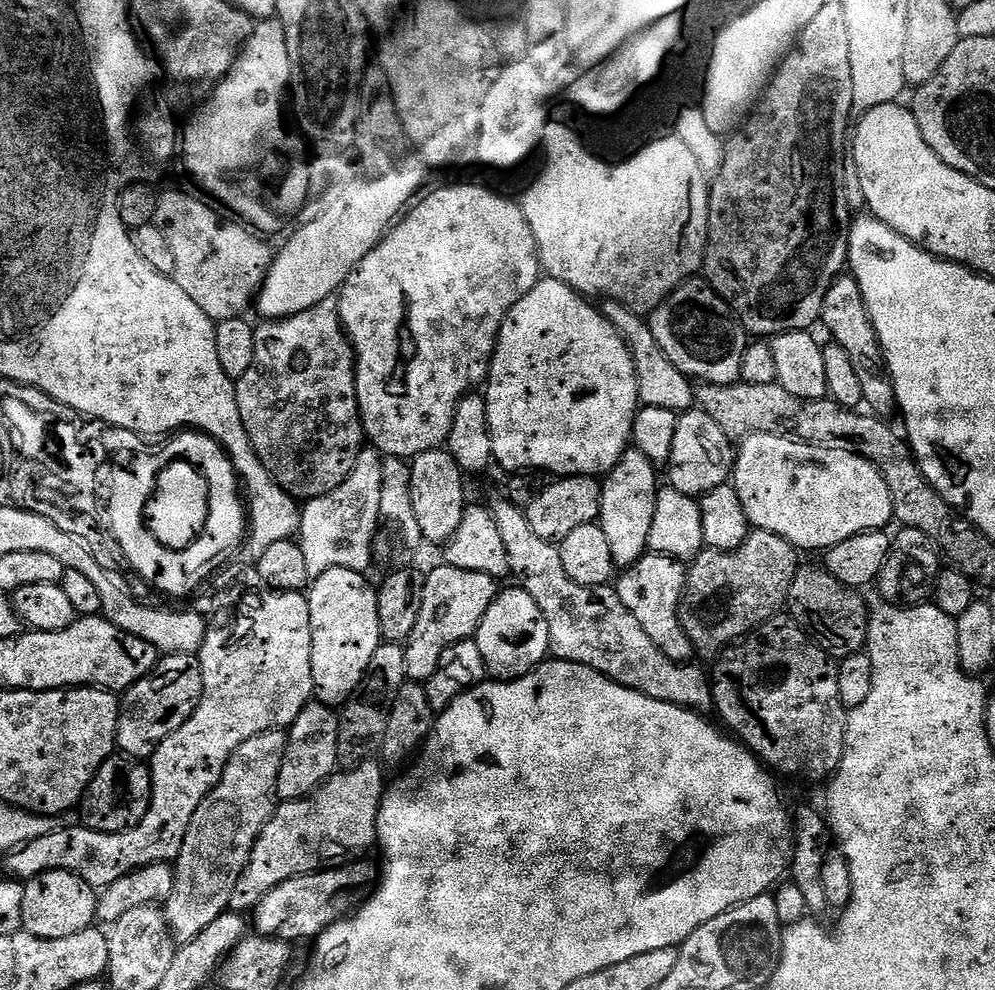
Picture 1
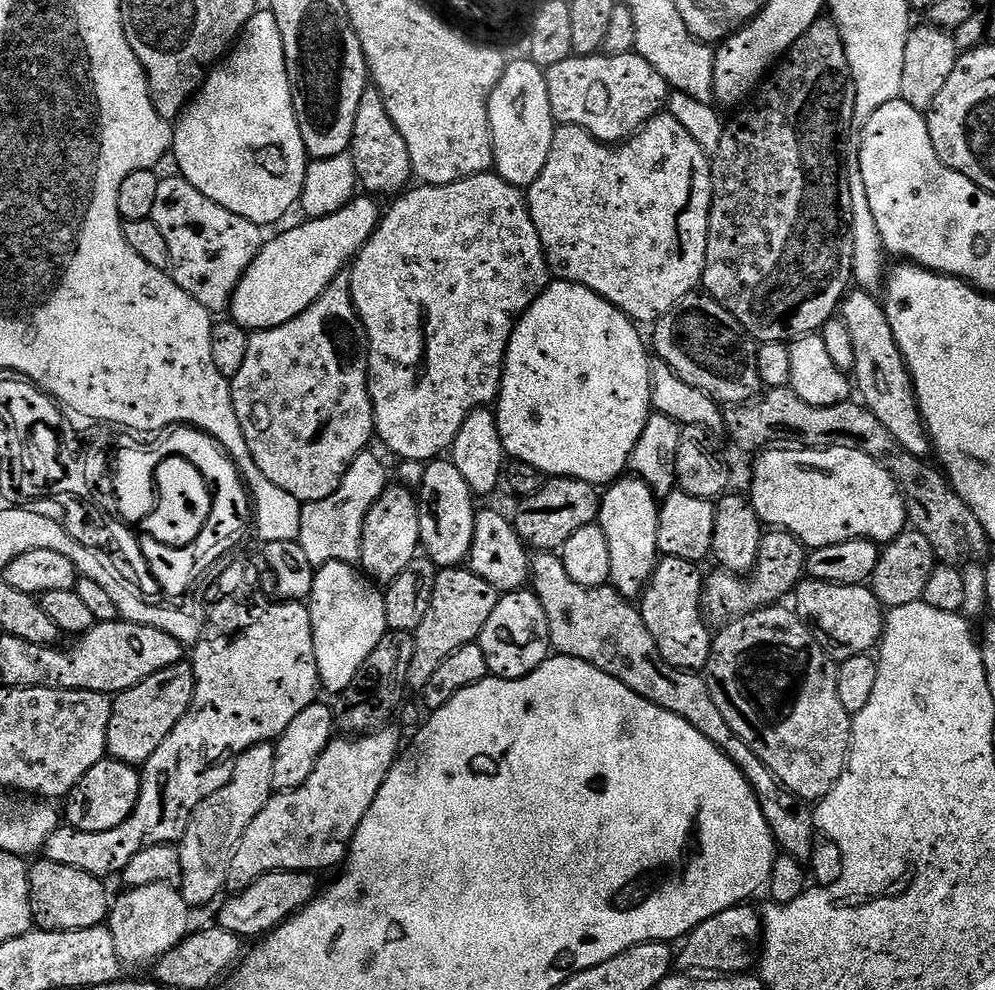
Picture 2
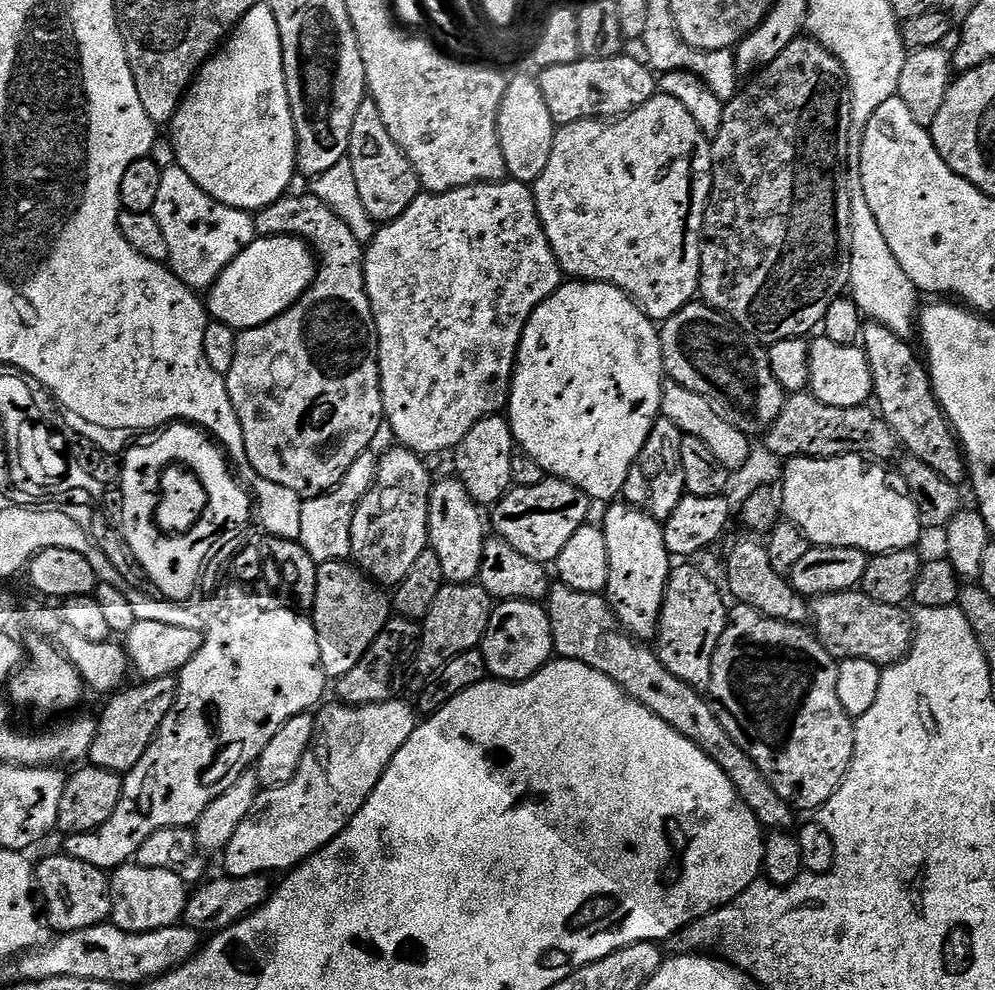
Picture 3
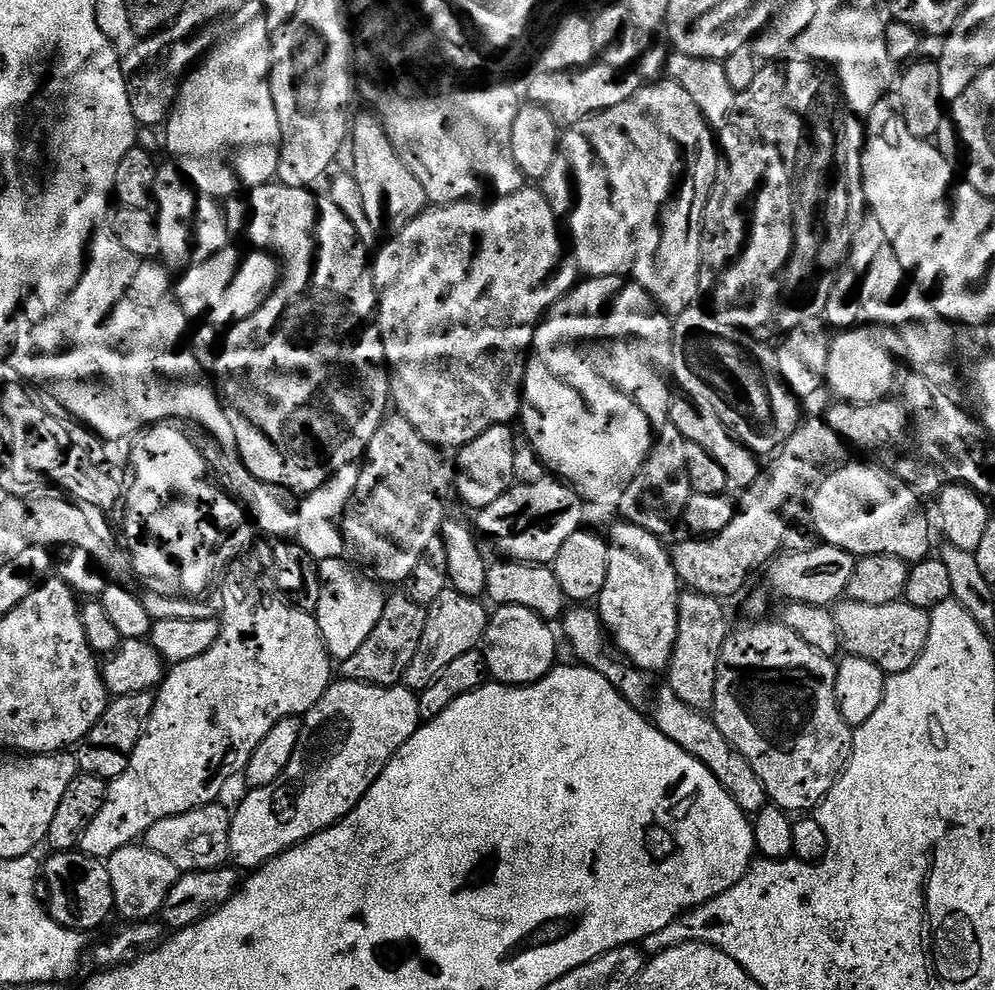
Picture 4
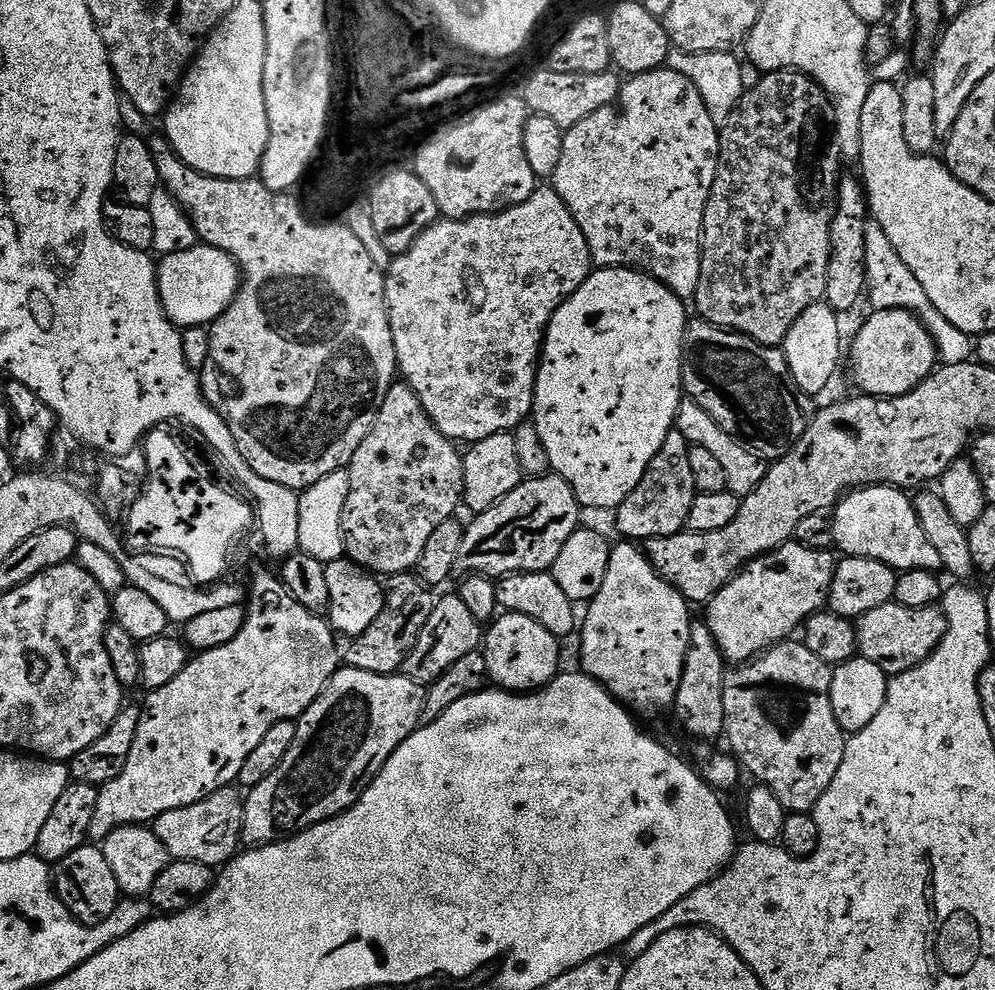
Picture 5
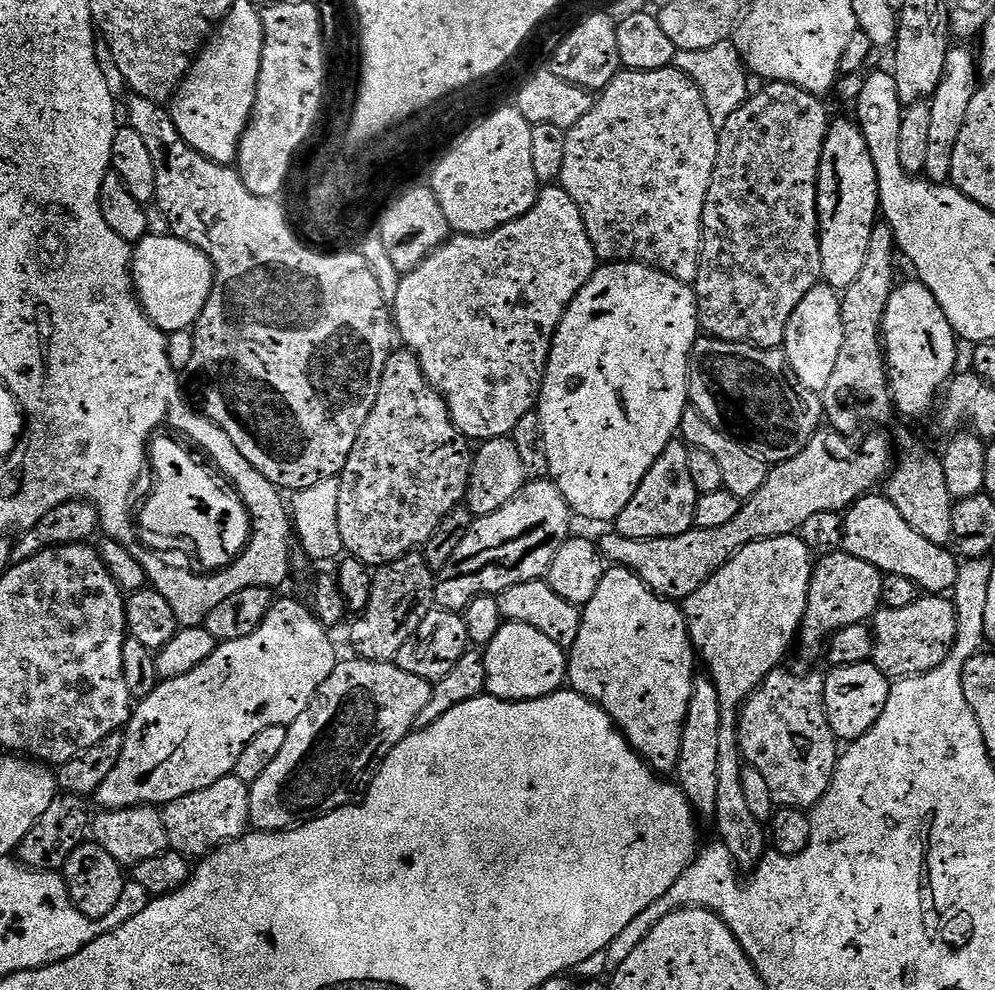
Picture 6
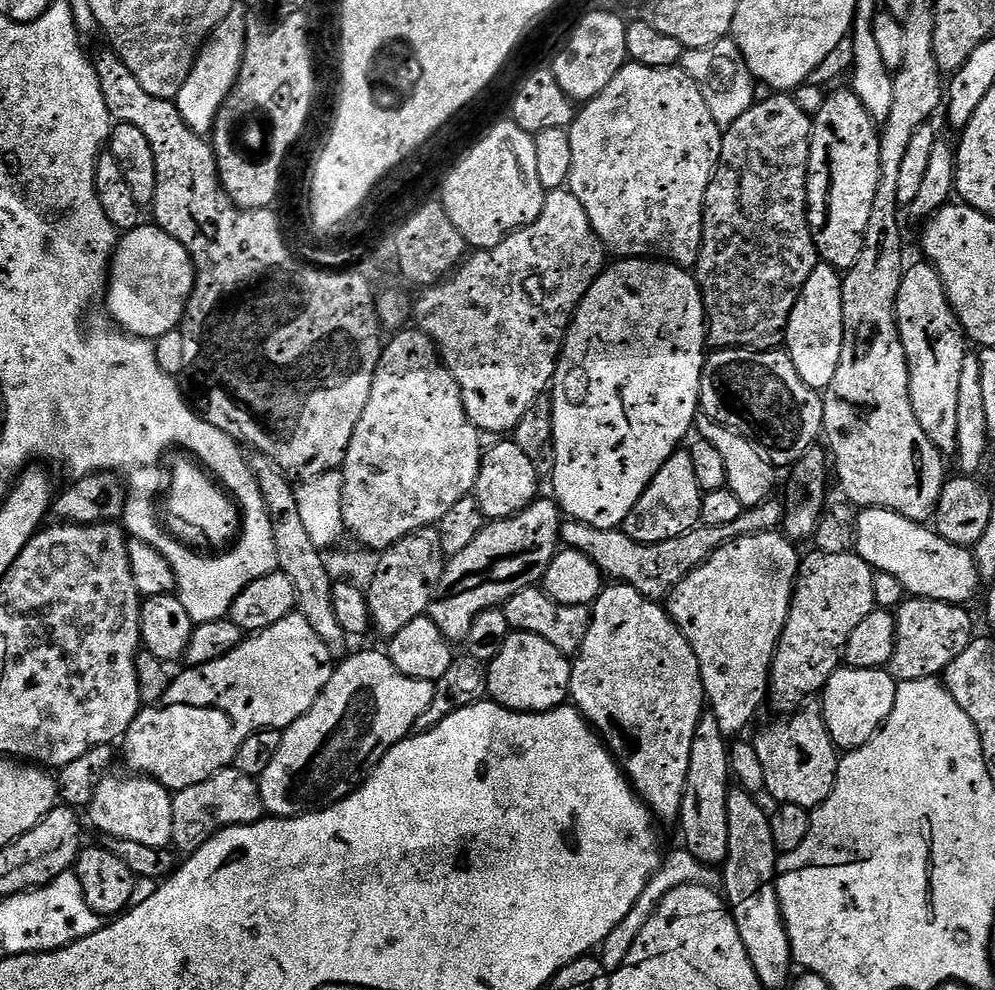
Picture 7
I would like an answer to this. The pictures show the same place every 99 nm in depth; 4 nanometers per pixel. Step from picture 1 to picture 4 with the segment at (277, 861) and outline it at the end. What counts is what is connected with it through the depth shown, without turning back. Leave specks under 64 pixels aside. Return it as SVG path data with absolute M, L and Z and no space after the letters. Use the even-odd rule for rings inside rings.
M343 678L329 684L326 694L322 694L316 705L304 713L294 758L290 758L290 766L286 766L278 782L251 789L247 793L249 796L237 806L236 812L234 808L231 813L228 851L231 863L240 870L261 868L278 854L290 850L295 844L301 844L314 834L346 818L346 814L350 814L354 806L362 802L366 790L374 786L374 782L386 770L394 754L398 754L398 750L406 746L408 739L419 730L421 723L419 695L408 688L383 688L377 684L354 682Z

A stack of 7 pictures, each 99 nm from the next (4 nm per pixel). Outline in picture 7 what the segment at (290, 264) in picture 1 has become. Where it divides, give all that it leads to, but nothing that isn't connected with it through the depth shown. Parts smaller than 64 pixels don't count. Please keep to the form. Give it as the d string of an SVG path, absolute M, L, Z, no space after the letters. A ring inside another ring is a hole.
M152 222L141 223L140 227L125 232L119 237L116 250L112 253L112 266L108 273L108 287L106 289L106 301L108 300L107 315L124 331L129 332L131 336L140 336L143 340L155 341L162 334L170 334L179 329L183 319L184 311L188 309L188 300L192 297L192 291L196 285L196 265L192 262L192 255L186 250L186 246L182 246L182 242L178 242L174 238L170 238L170 234L166 234Z

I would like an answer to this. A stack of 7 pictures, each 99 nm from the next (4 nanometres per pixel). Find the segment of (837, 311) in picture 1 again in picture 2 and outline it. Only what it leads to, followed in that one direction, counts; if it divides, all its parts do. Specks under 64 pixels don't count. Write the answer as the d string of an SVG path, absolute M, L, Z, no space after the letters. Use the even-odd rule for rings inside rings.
M849 291L840 302L839 319L846 322L850 330L850 339L854 341L854 384L859 399L865 408L870 409L874 418L890 430L890 434L902 450L921 458L930 452L928 429L920 417L920 407L916 401L916 390L912 387L912 375L908 373L908 364L900 352L894 338L894 330L888 321L883 303L868 292Z

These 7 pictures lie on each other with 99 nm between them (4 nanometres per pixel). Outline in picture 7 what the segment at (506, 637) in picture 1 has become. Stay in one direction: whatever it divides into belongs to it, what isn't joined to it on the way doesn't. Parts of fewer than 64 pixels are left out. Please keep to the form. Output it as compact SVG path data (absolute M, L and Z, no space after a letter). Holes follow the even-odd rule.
M512 632L506 638L500 652L488 664L488 696L504 708L513 708L516 712L549 712L551 708L559 708L569 699L568 687L572 666L569 657L562 653L546 638L538 638L538 634L529 632Z

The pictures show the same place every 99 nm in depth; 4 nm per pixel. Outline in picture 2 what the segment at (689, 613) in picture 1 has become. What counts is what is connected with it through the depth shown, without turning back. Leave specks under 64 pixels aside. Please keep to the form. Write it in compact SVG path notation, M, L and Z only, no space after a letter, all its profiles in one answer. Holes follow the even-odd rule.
M783 530L765 531L756 567L747 579L735 572L716 570L704 581L704 615L709 621L731 622L759 608L779 605L783 596L791 597L806 572L806 549L797 536Z

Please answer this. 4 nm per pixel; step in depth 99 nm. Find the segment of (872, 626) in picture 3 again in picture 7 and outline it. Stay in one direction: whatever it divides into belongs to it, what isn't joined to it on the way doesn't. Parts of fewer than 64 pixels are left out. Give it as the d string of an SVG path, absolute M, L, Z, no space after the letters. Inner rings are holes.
M921 596L905 599L895 609L896 641L887 672L898 682L918 682L939 677L970 646L974 638L972 616L963 604L927 600Z

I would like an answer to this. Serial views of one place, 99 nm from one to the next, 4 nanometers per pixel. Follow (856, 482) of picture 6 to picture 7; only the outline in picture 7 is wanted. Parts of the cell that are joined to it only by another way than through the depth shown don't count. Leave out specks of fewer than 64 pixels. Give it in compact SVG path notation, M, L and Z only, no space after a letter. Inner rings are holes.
M769 498L756 508L750 508L725 528L706 528L697 526L686 534L678 534L678 538L670 538L657 544L634 542L620 528L602 530L589 524L583 524L571 518L565 519L560 525L560 538L567 547L578 550L598 566L598 570L609 581L629 584L638 590L647 600L663 601L672 589L676 588L682 578L689 576L701 562L707 560L723 544L738 536L755 536L758 532L770 532L781 527L785 505Z

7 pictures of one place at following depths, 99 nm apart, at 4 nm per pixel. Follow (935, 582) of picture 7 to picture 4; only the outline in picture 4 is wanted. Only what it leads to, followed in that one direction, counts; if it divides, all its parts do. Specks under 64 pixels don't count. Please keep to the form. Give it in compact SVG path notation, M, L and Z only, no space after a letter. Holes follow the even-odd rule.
M844 464L841 468L835 468L831 469L833 472L828 477L825 475L815 485L810 496L810 508L812 504L810 524L816 529L823 543L846 550L857 558L890 554L909 562L929 559L932 532L928 529L928 516L920 505L923 504L921 497L916 495L910 485L905 484L895 471L887 472L876 464Z

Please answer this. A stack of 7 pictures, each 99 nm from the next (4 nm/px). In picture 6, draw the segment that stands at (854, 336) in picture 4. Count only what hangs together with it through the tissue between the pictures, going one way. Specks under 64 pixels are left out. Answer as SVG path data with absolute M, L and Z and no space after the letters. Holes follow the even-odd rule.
M911 279L893 287L884 315L882 343L895 411L899 415L920 416L931 410L935 400L937 403L942 389L957 371L958 337L934 294L919 279Z

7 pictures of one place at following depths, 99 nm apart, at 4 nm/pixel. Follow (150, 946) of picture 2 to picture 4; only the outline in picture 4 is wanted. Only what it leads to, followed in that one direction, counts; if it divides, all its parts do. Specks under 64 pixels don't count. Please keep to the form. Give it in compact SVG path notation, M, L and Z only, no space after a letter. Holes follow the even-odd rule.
M140 842L130 843L122 850L114 850L114 854L107 857L106 863L110 886L114 886L115 911L121 912L128 922L148 922L159 917L164 911L167 895L174 890L182 875L174 862L162 858L162 854L154 854L154 850Z

